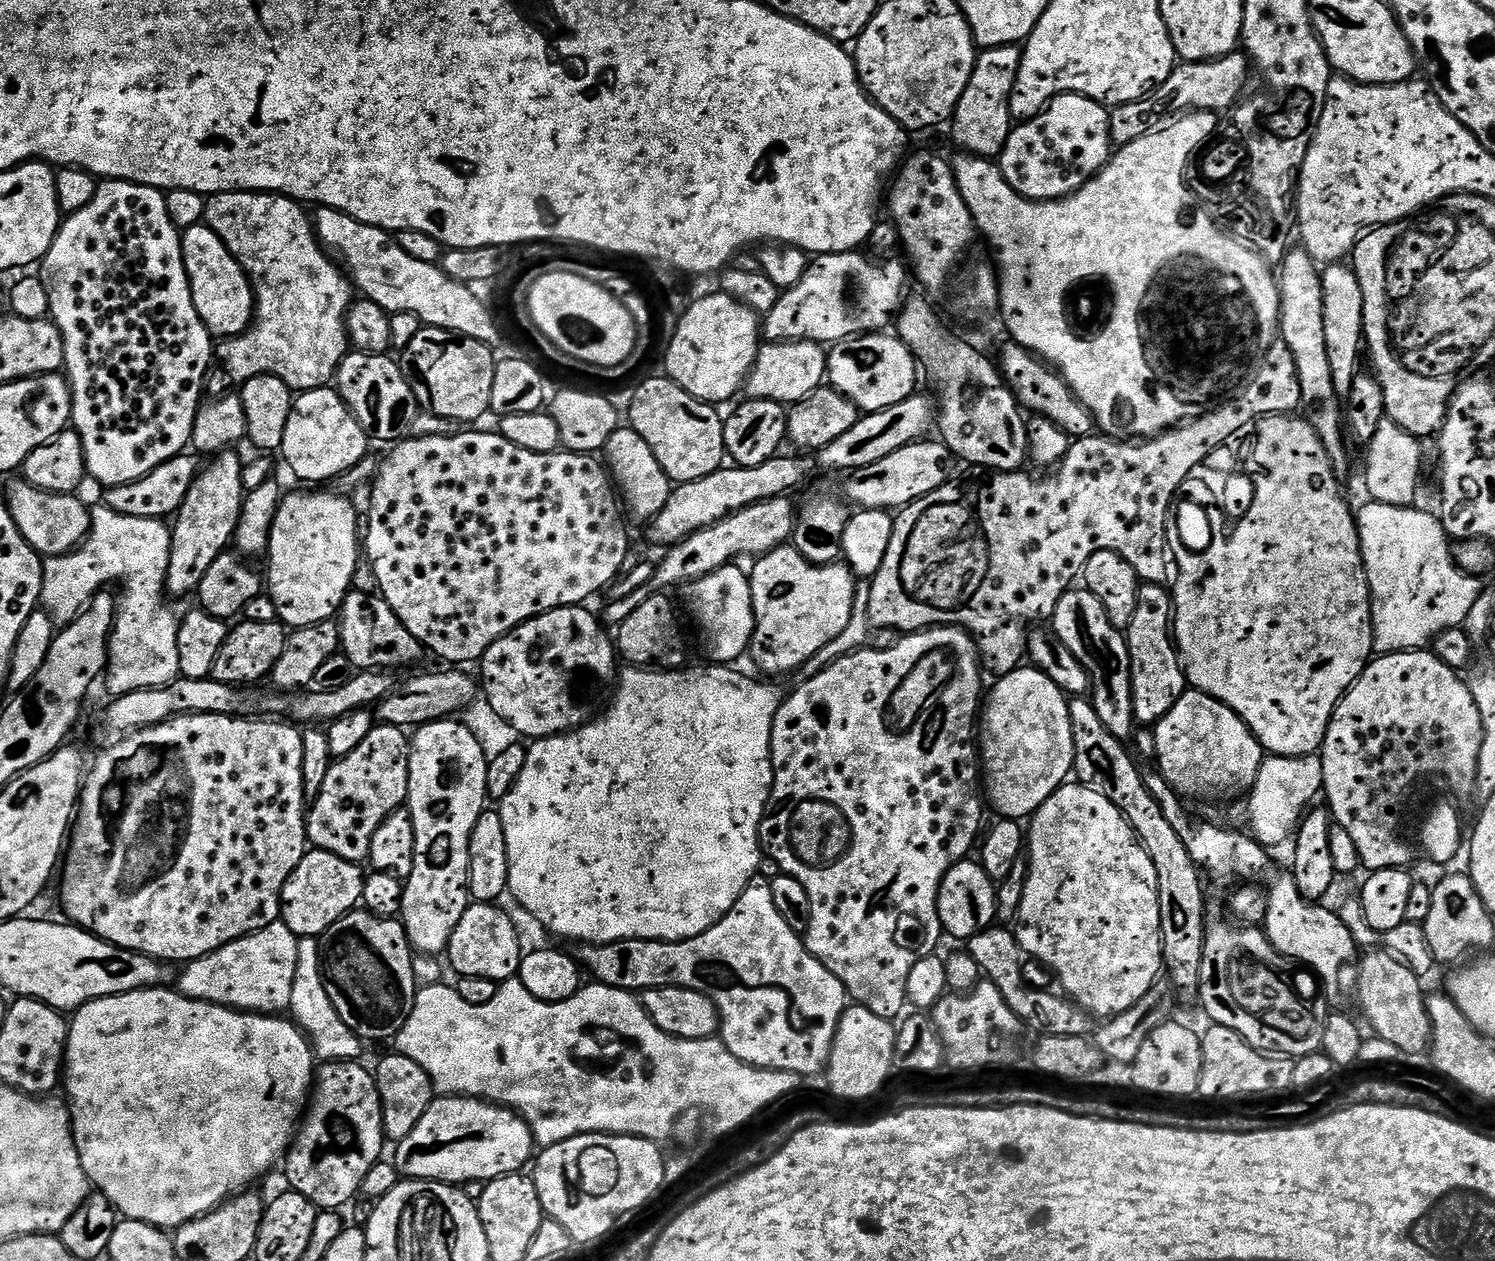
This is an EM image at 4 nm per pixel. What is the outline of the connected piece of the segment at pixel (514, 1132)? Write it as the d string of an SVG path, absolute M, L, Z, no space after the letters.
M440 1096L422 1114L422 1122L405 1140L395 1145L394 1163L401 1177L409 1180L433 1180L439 1184L468 1186L475 1180L487 1182L499 1176L514 1176L529 1167L533 1159L532 1127L520 1113L478 1100L474 1096Z

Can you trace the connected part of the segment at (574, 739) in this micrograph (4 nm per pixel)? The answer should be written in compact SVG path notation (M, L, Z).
M625 667L607 705L608 716L601 715L574 732L533 739L527 745L526 766L522 766L522 774L518 774L518 782L514 782L510 794L499 801L498 811L506 830L508 892L546 931L580 944L613 944L623 940L661 940L673 944L698 938L698 934L717 924L757 879L762 855L760 823L764 821L774 782L772 731L782 695L768 684L759 684L735 672L735 667L708 667L712 668L696 668L693 672Z

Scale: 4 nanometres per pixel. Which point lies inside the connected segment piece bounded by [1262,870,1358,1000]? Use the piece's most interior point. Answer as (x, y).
(1299, 929)

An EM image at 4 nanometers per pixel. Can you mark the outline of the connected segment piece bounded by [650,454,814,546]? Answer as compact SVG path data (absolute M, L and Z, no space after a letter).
M777 454L757 468L725 466L706 478L675 485L665 508L650 524L653 542L666 544L665 546L676 545L703 528L715 526L720 520L742 511L743 508L791 493L791 488L796 488L803 480L811 478L814 470L813 457L804 454L799 457L801 460L795 460L792 456L784 455Z

